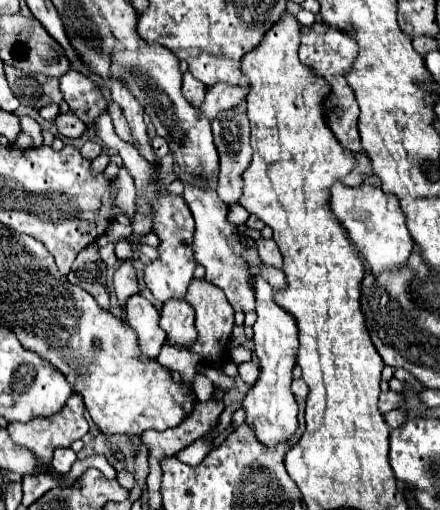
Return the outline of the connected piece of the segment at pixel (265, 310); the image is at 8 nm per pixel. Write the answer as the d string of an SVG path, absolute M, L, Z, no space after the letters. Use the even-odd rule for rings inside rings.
M277 268L263 270L261 278L255 282L255 298L257 298L257 322L253 326L253 342L255 354L261 364L261 376L257 384L247 392L243 408L245 408L245 424L253 430L255 438L263 442L269 450L275 450L279 444L289 448L291 436L297 432L297 404L291 394L291 370L297 364L297 322L295 318L273 302L273 294L285 290L285 274Z

